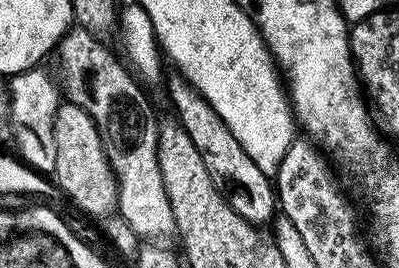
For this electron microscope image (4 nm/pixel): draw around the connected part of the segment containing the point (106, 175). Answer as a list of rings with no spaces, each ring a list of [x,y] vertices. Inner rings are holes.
[[[62,103],[55,115],[55,185],[58,190],[65,192],[79,208],[93,217],[104,219],[117,208],[117,179],[105,148],[101,142],[99,131],[83,111],[83,107]],[[57,177],[57,179],[56,179]]]

